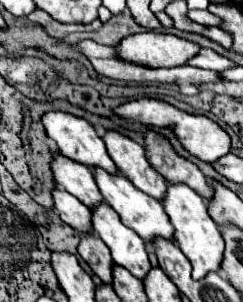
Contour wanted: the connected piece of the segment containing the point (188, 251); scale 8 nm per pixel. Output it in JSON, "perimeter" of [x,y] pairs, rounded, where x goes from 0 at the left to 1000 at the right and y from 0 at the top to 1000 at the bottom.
{"perimeter":[[[695,613],[671,685],[679,685],[679,705],[695,712],[695,725],[720,752],[728,818],[753,831],[753,844],[794,877],[794,917],[835,924],[852,904],[901,897],[909,864],[918,864],[926,798],[909,785],[901,752],[877,738],[877,725],[852,705],[852,672],[770,613]]]}

